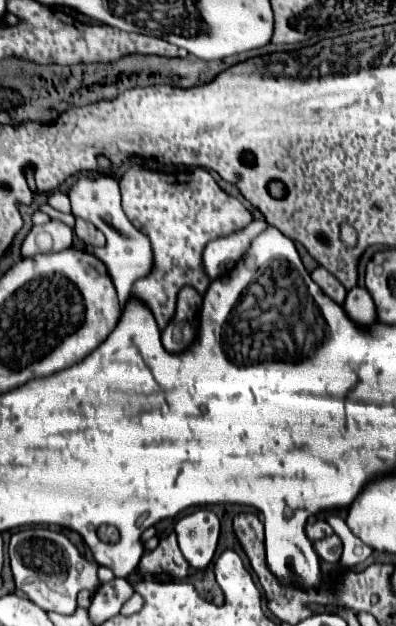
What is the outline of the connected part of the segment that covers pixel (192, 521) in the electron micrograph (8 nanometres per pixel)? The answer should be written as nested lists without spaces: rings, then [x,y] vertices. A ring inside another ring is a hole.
[[[199,509],[177,521],[175,533],[183,557],[193,569],[207,569],[219,539],[219,519],[209,509]]]

